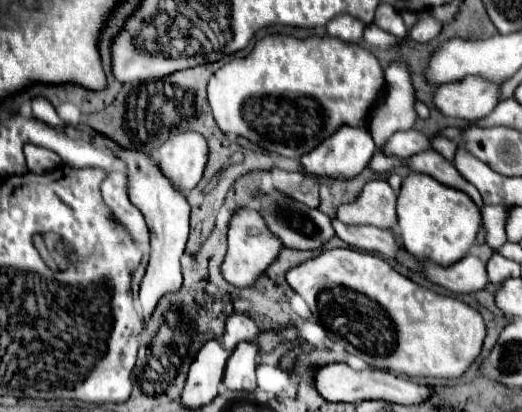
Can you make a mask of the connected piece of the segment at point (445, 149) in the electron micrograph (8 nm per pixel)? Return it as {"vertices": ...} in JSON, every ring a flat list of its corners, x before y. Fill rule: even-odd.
{"vertices":[[435,135,433,137,435,141,433,141,433,149,435,151,439,151,445,159,449,159,449,161,453,161,453,157,455,157,455,145,453,145,453,141,449,141,449,139,443,139,443,137,439,137,439,135]]}

